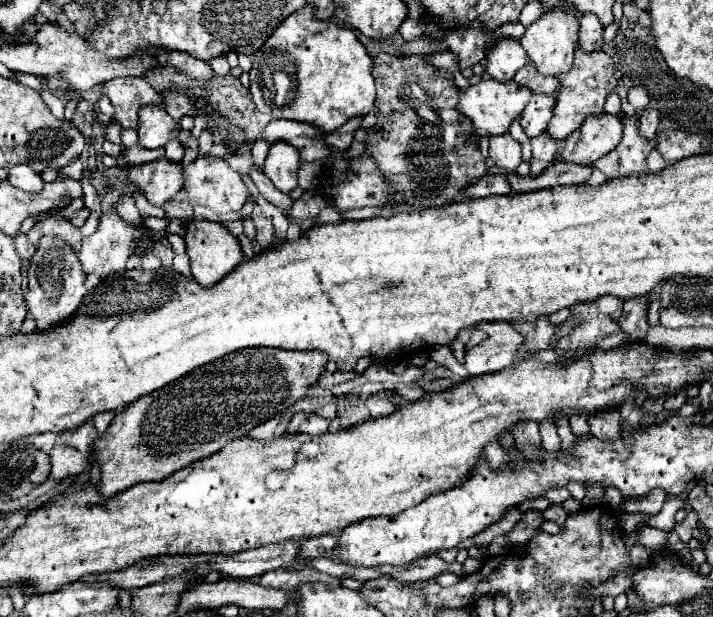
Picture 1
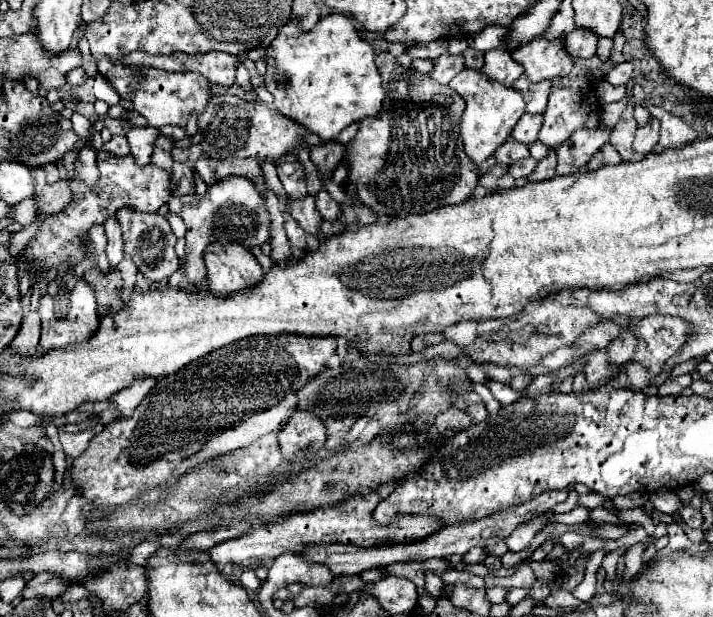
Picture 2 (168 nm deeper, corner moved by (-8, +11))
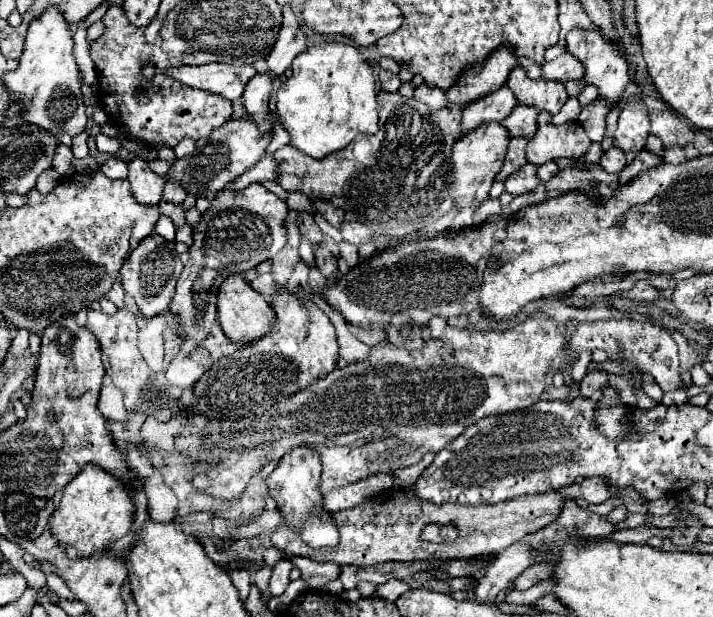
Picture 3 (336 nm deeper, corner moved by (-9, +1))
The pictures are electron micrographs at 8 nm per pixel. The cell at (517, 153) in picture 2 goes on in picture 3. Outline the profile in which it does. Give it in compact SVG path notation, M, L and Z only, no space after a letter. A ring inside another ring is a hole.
M526 163L523 167L516 171L514 175L510 175L504 182L505 191L512 195L521 195L535 189L541 181L536 177L537 166Z

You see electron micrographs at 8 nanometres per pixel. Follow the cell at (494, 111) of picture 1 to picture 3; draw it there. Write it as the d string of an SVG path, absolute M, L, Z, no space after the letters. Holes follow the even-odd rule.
M482 123L478 131L472 131L470 135L464 135L454 143L452 173L448 177L448 183L450 183L450 195L458 209L476 207L476 203L482 203L484 199L488 199L488 191L494 183L494 177L502 169L508 143L510 143L510 133L500 123Z

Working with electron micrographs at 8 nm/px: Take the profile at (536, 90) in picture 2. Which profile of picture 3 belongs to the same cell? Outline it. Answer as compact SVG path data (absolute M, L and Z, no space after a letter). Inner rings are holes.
M518 103L514 107L514 115L510 115L510 119L506 119L506 123L502 123L512 137L534 137L534 131L538 129L538 115L540 111L534 111L534 107L522 107L522 103Z

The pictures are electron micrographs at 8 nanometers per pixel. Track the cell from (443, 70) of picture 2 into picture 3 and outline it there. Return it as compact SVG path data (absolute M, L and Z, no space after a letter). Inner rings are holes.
M422 83L420 87L416 87L414 99L418 99L420 103L426 103L432 111L436 111L446 107L446 93L448 91L442 91L438 87L426 87L426 83Z

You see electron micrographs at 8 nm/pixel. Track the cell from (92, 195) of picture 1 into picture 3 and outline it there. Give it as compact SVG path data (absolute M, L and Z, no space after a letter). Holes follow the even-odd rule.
M120 279L114 281L112 289L108 291L108 297L114 301L114 305L116 305L118 309L124 305L124 291L122 291L122 283L120 283Z

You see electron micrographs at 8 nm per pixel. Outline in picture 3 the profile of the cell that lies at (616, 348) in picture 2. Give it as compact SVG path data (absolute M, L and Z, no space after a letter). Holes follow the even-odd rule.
M590 371L586 373L586 377L582 379L582 385L580 385L580 395L584 397L594 397L594 391L600 391L602 387L608 385L608 371Z

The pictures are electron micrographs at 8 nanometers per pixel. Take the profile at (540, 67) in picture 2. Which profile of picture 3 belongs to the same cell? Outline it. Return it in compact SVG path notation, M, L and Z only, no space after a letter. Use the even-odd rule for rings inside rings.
M524 67L512 69L506 85L514 91L522 105L534 105L540 111L550 111L556 115L568 99L566 87L562 83L552 83L544 79L530 79Z

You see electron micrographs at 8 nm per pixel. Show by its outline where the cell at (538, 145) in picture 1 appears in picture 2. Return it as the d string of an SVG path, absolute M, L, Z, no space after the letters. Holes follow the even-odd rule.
M551 149L551 153L539 161L537 169L529 175L529 181L545 181L549 177L555 177L555 165L557 165L557 159L555 159L555 151Z

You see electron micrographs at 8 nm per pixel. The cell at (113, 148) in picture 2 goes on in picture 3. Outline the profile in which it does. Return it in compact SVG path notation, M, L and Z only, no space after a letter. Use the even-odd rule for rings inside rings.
M110 157L102 163L100 171L110 179L126 179L126 163L118 157Z

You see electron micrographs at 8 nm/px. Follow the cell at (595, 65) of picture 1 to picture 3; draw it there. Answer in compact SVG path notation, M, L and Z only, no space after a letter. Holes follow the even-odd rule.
M546 111L538 117L538 131L526 147L526 157L534 165L548 163L558 157L582 157L592 141L588 139L584 127L574 127L572 123L554 125L552 115Z

